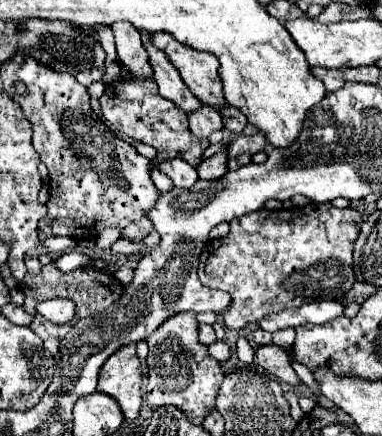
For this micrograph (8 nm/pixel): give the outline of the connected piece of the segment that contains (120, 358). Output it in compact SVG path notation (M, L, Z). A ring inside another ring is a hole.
M135 343L119 347L99 371L99 391L117 399L125 419L135 419L141 407L143 367L137 357Z

